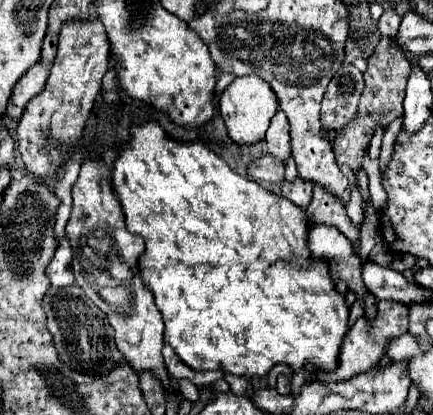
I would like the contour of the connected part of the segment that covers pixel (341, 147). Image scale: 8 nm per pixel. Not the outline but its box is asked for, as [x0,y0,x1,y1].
[332,38,410,172]

